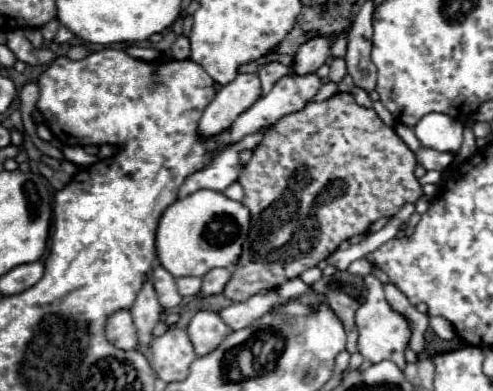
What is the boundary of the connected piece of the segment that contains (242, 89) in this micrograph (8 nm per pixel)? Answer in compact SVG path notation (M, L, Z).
M255 72L239 74L233 82L229 82L227 86L221 86L221 90L215 94L213 102L205 108L205 112L199 120L199 134L203 138L209 138L213 134L223 132L259 96L261 96L259 76Z

